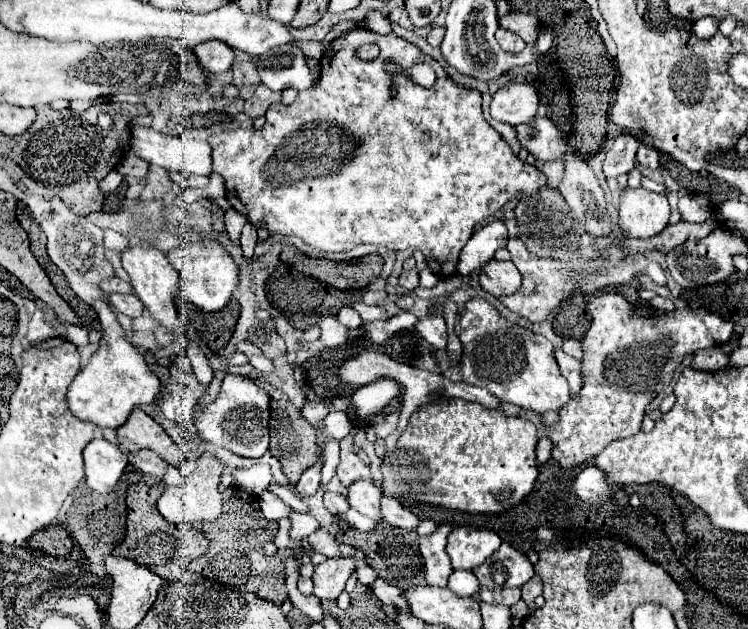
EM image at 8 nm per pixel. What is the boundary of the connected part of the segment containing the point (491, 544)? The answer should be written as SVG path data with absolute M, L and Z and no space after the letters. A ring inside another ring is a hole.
M456 528L448 536L446 554L450 556L454 570L472 570L494 554L500 546L500 538L490 530Z

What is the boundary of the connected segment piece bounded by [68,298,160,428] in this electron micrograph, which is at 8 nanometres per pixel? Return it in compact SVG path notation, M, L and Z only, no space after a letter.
M96 298L94 310L98 312L102 324L100 348L70 384L68 404L74 416L82 420L94 422L100 428L118 428L126 422L126 418L136 406L150 404L156 398L160 390L160 380L152 372L144 354L126 340L126 332L120 326L112 308L102 298Z

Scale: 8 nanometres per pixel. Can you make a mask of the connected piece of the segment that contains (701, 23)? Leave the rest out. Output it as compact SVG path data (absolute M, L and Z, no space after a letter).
M702 18L692 26L692 30L694 30L696 38L710 40L718 32L718 22L716 22L716 18Z

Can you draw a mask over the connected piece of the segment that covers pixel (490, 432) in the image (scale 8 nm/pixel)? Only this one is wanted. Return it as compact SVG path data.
M452 398L446 404L428 404L410 416L394 450L384 456L380 464L384 476L382 490L388 492L388 496L396 496L396 500L400 494L416 494L430 506L472 514L500 514L518 506L532 492L538 478L536 442L536 424L526 418L510 418L462 398Z

